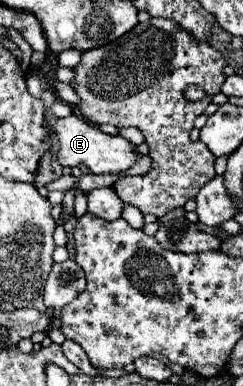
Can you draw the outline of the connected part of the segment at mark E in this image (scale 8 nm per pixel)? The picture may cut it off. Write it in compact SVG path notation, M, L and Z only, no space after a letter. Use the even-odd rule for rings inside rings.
M71 115L65 119L57 119L53 125L53 133L59 141L59 153L57 153L57 161L61 167L79 167L85 165L91 173L101 175L101 173L121 173L127 171L131 165L137 163L139 155L133 151L133 145L123 139L121 135L113 137L103 133L99 127L87 123L85 119Z

